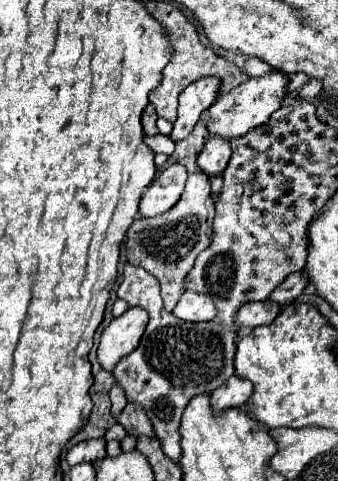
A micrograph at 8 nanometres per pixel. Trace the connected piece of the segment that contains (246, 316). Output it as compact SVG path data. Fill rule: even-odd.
M265 299L265 301L249 301L245 303L237 315L235 315L235 323L239 327L247 327L247 329L253 329L257 325L267 325L271 323L277 313L279 313L279 303L271 301L271 299Z

